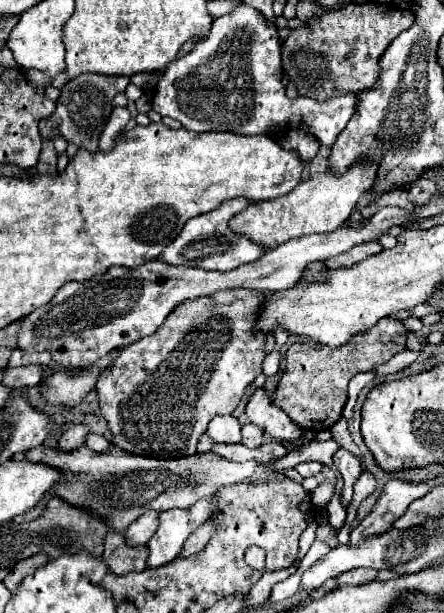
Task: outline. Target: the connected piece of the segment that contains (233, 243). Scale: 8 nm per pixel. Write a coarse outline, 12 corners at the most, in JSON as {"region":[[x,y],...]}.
{"region":[[226,200],[188,220],[160,260],[228,270],[266,254],[230,232],[250,200]]}

